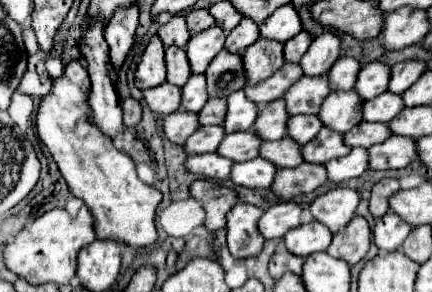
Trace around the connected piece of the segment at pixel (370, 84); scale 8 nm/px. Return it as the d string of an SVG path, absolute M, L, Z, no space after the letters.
M372 62L364 64L356 82L356 92L360 94L362 100L372 100L380 96L382 92L388 90L388 76L390 76L390 66L384 62Z

